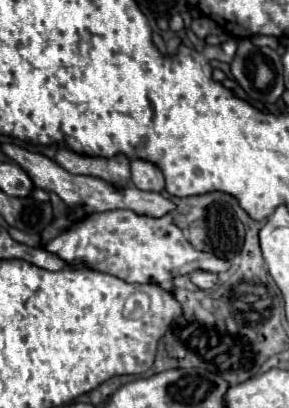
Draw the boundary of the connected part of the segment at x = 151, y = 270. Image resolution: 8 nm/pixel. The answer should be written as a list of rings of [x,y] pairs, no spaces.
[[[113,210],[101,214],[87,214],[63,234],[45,244],[45,250],[59,256],[71,268],[93,268],[113,274],[129,284],[169,284],[175,276],[185,276],[195,270],[225,272],[229,262],[213,258],[213,254],[197,252],[189,246],[185,234],[171,224],[171,216],[147,218],[131,210]]]

